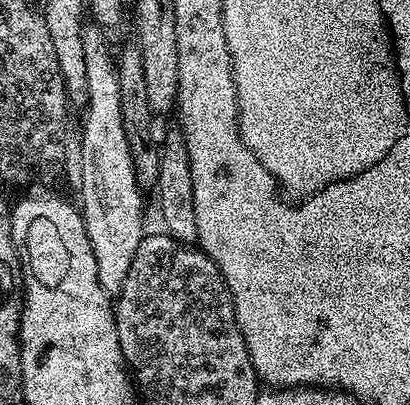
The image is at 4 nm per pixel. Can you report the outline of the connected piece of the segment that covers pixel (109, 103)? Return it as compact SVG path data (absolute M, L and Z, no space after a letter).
M88 30L83 36L88 101L81 133L81 210L92 250L95 251L99 283L110 295L120 292L131 262L145 236L143 195L137 181L130 145L121 115L117 65L102 37Z

